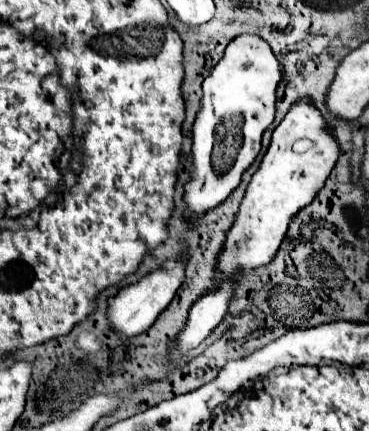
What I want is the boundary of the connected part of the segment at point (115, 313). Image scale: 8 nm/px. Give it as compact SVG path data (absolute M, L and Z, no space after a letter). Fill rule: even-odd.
M168 261L164 265L164 269L154 271L150 275L142 277L138 283L120 289L120 293L108 301L108 319L110 319L112 327L126 337L144 333L158 319L162 309L166 309L170 299L174 299L178 287L182 283L182 277L184 277L184 265L180 261Z

